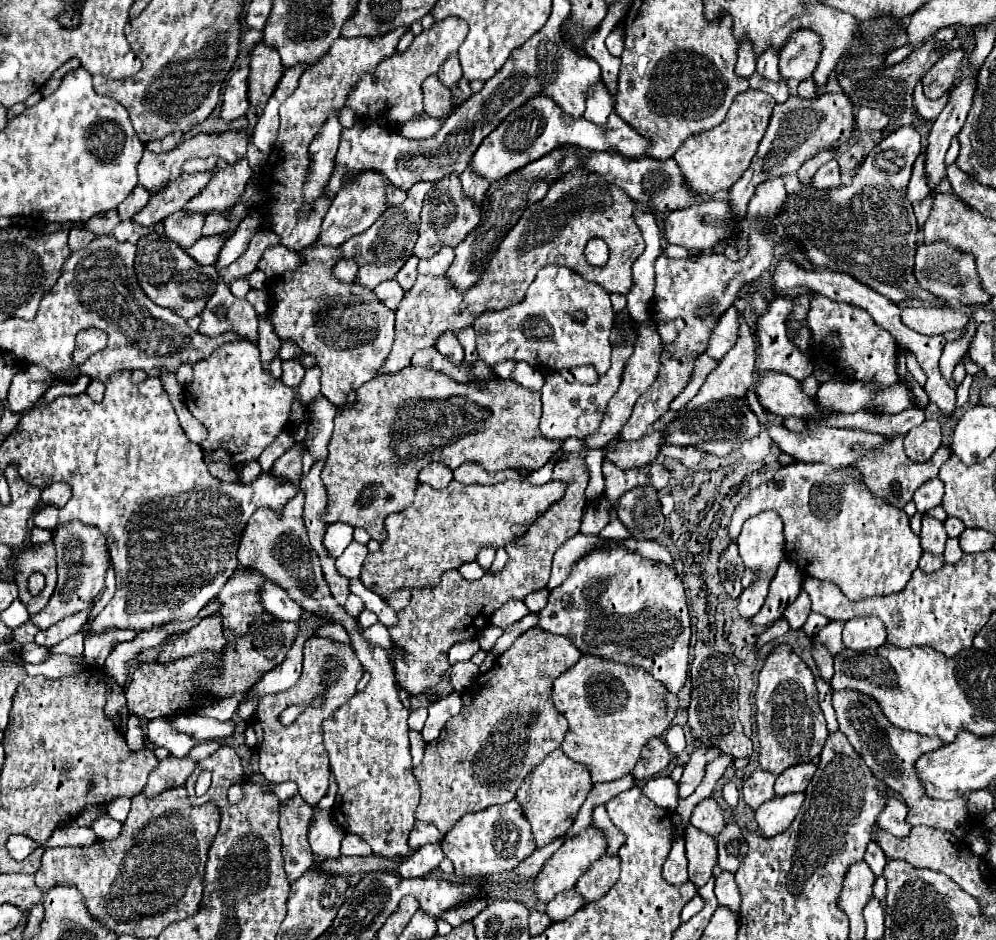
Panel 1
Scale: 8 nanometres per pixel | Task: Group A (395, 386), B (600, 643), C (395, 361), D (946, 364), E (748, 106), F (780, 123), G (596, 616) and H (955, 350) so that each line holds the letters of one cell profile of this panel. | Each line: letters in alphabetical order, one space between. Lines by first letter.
A
B G
C
D H
E
F

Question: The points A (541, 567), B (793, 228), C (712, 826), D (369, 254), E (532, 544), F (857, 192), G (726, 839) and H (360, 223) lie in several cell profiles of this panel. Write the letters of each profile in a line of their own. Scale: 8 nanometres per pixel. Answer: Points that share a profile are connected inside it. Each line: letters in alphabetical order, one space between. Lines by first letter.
A E
B F
C
D
G
H

